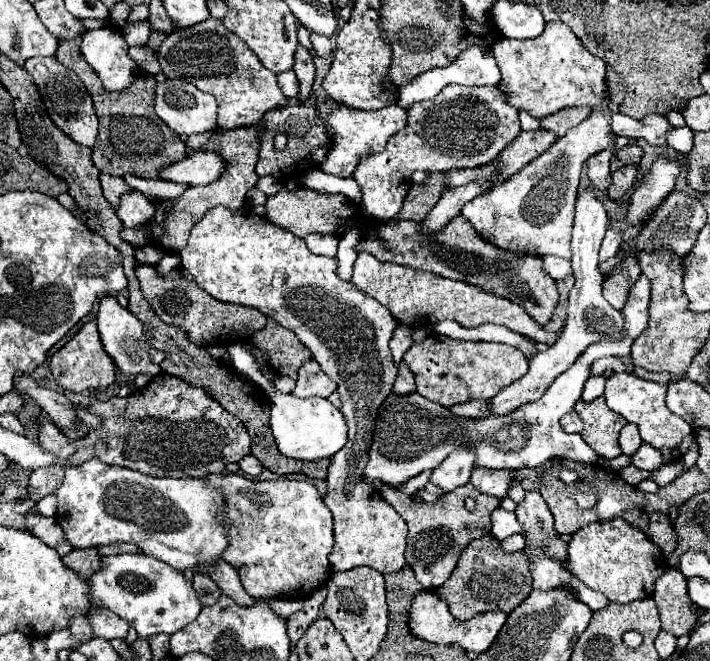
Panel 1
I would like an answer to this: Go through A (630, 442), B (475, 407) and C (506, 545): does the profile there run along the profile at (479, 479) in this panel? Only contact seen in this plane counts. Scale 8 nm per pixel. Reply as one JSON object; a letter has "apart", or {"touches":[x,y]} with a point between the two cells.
{"A":"apart","B":"apart","C":"apart"}

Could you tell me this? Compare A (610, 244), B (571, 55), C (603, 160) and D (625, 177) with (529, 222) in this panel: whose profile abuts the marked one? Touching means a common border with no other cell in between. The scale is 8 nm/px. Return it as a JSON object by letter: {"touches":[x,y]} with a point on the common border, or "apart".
{"A":"apart","B":{"touches":[602,105]},"C":{"touches":[601,150]},"D":"apart"}

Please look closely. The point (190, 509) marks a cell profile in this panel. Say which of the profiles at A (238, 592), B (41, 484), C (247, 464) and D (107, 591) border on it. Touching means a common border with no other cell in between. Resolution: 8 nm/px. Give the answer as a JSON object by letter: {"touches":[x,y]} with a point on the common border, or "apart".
{"A":{"touches":[214,567]},"B":{"touches":[61,479]},"C":"apart","D":{"touches":[161,560]}}

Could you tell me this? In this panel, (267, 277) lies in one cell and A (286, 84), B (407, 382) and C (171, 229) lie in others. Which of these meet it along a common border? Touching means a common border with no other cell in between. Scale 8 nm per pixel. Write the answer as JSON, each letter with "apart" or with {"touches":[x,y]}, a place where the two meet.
{"A":"apart","B":{"touches":[395,378]},"C":{"touches":[204,214]}}

